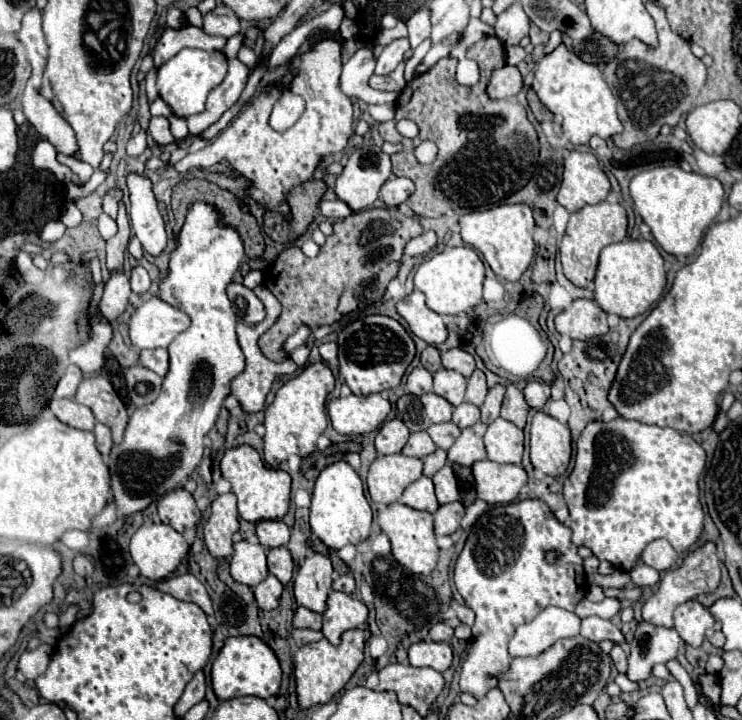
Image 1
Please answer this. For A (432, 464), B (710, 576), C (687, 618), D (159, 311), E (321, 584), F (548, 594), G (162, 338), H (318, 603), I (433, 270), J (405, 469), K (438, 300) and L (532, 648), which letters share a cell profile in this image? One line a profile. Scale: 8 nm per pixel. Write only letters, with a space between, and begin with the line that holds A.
A
B
C
D G
E H
F
I K
J
L

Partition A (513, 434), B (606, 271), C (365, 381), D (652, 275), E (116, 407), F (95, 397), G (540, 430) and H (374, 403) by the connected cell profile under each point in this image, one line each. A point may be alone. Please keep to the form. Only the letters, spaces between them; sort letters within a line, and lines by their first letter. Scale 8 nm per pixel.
A
B D
C
E F
G
H

